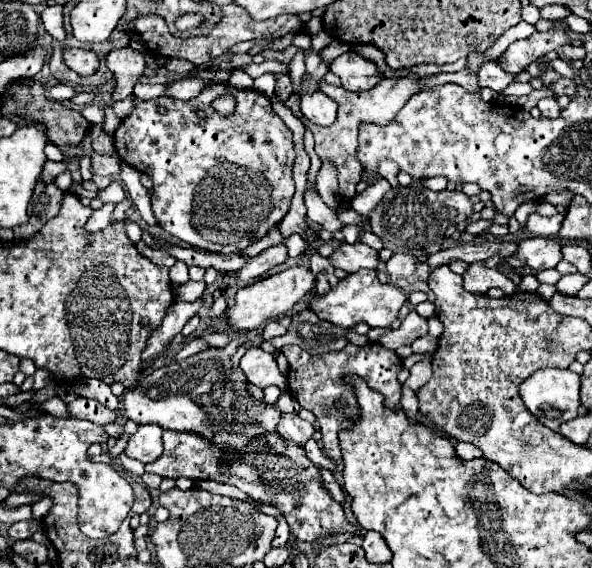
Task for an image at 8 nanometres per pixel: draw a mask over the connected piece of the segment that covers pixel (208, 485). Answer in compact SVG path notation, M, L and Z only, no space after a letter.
M201 480L197 483L198 488L213 494L228 496L233 499L248 502L251 498L233 485L223 484L210 480Z

